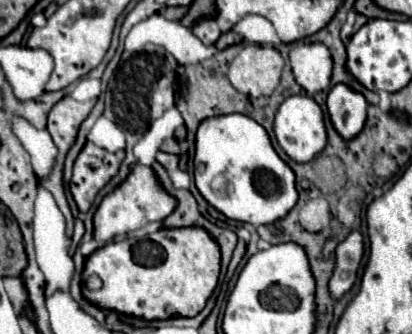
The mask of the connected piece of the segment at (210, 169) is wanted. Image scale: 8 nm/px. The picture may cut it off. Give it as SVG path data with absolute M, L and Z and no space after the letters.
M230 113L208 117L196 131L194 183L216 211L234 221L266 225L282 219L296 203L294 171L278 157L270 137L252 117Z

